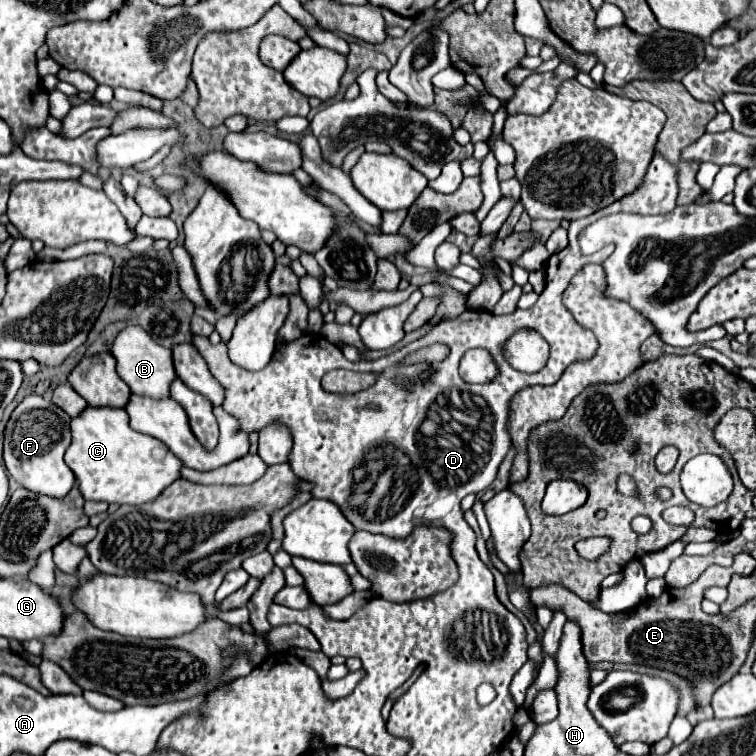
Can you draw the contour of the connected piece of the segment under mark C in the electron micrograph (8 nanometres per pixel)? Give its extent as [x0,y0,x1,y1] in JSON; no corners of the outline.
[65,408,183,504]

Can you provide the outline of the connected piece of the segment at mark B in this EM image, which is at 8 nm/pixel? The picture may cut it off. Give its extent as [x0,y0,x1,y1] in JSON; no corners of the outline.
[111,326,177,400]

